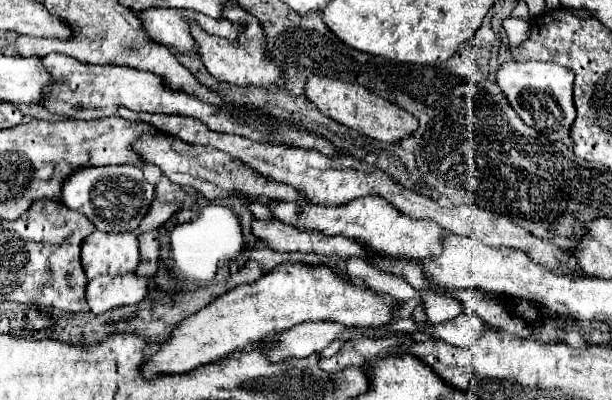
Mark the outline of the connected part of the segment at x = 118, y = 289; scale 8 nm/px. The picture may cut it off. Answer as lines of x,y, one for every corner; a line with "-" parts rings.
136,272
124,276
98,276
86,286
86,300
94,314
106,310
138,304
148,294
148,278
138,276

